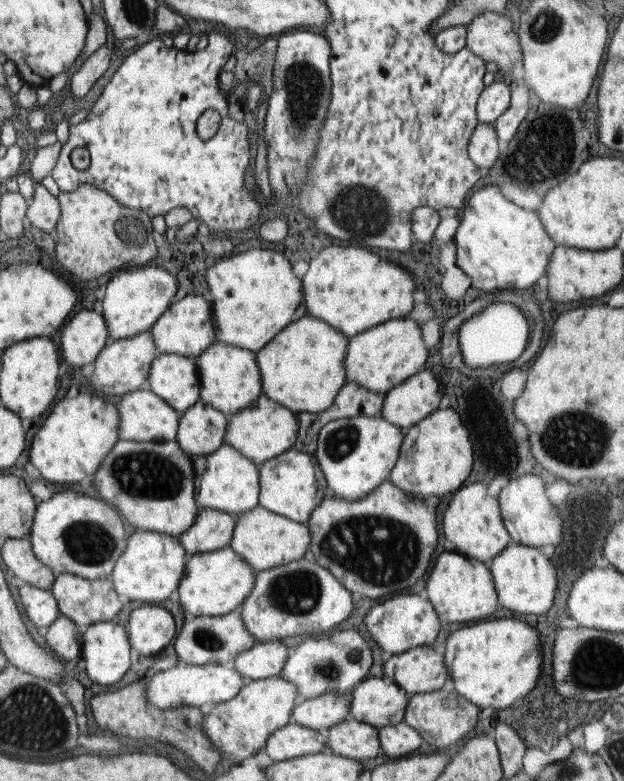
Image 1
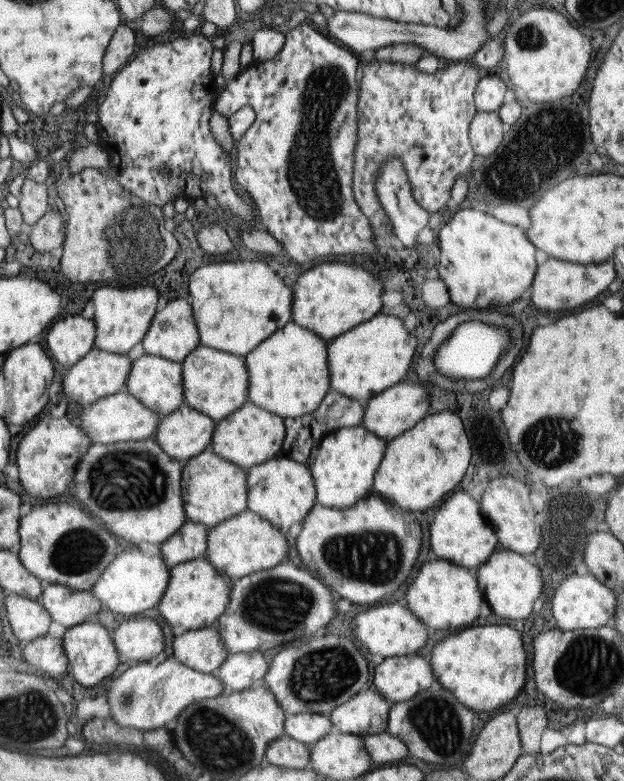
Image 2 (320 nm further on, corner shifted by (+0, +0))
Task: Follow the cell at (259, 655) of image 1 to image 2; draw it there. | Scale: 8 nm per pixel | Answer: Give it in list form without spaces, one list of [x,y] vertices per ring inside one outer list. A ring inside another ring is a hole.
[[[262,651],[230,652],[215,673],[226,690],[233,693],[246,690],[254,680],[264,678],[269,668]]]

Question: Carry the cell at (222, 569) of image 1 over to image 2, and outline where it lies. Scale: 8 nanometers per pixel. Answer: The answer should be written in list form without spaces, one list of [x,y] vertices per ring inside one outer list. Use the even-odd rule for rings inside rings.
[[[207,557],[173,566],[167,590],[158,604],[160,614],[172,628],[178,631],[211,627],[227,609],[233,584],[234,580],[216,570]]]

